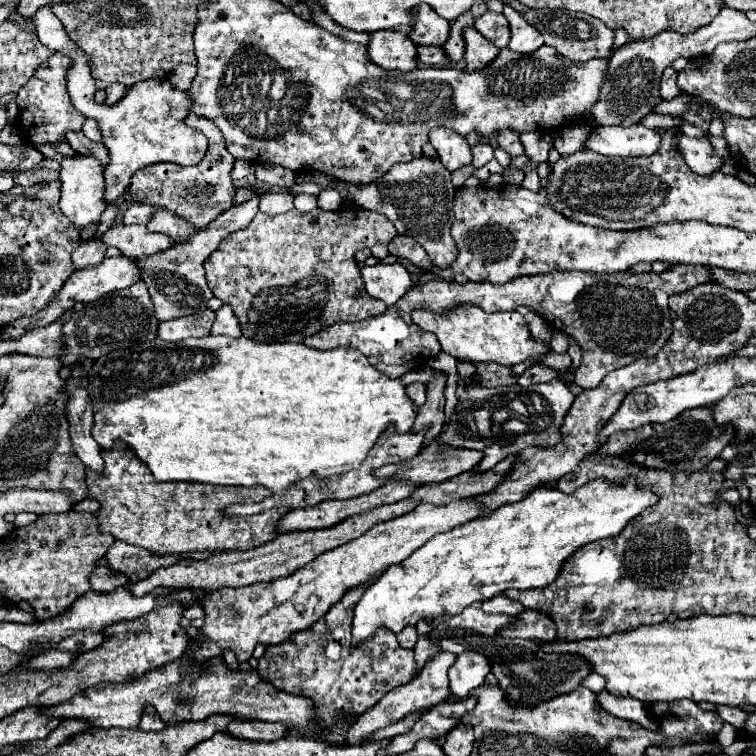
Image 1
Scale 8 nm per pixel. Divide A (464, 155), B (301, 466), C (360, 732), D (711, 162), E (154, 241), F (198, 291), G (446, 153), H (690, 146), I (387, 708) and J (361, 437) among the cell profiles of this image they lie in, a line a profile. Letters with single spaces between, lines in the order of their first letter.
A G
B J
C I
D H
E
F

